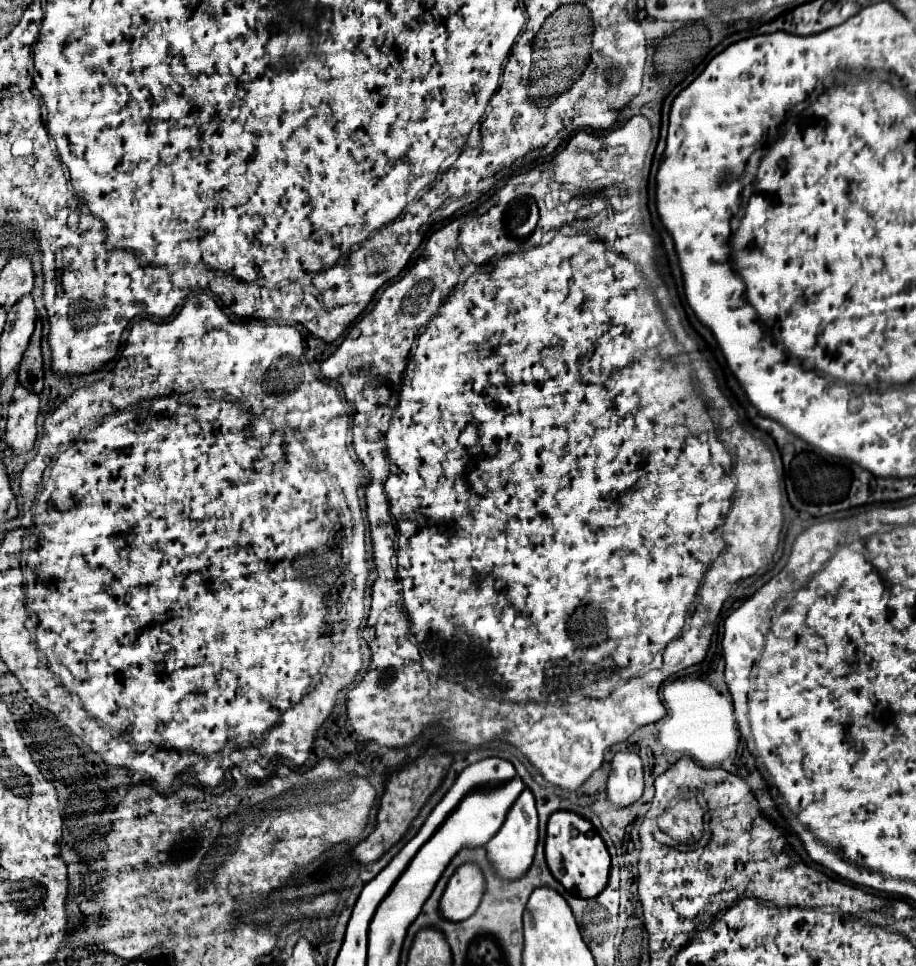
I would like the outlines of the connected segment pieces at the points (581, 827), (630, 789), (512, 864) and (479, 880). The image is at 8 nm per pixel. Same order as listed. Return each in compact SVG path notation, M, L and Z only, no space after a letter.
M556 811L550 815L546 835L546 861L552 875L574 895L596 897L608 883L610 853L594 825L574 811Z
M618 751L612 759L612 771L608 777L608 799L614 805L630 805L640 799L644 781L642 759L638 753L632 751Z
M526 787L520 797L516 799L516 803L512 805L512 809L508 811L506 815L506 821L504 825L500 827L500 831L488 841L486 845L486 851L488 851L488 857L496 869L496 873L502 877L502 879L518 879L522 877L532 859L534 859L534 851L536 851L536 841L538 841L538 813L536 813L536 801L534 801L534 795L532 791Z
M470 861L460 865L450 877L446 891L440 899L442 915L450 921L468 919L478 909L484 889L486 881L482 869L478 865L472 865Z

